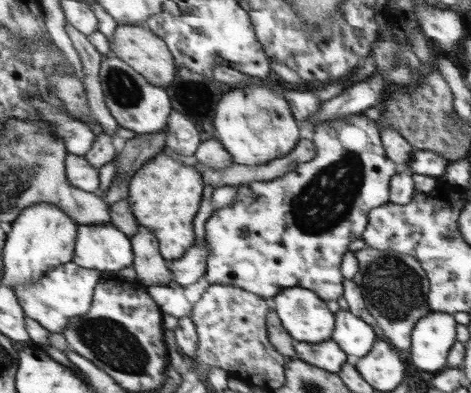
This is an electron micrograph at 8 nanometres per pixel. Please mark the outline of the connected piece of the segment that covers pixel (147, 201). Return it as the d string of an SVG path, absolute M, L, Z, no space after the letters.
M159 152L157 157L147 162L132 177L127 197L131 212L135 213L137 223L151 227L157 233L160 250L166 260L179 259L194 247L196 233L193 221L201 209L203 193L205 181L199 169L195 169L193 165L185 165L183 161L175 161L163 152Z

